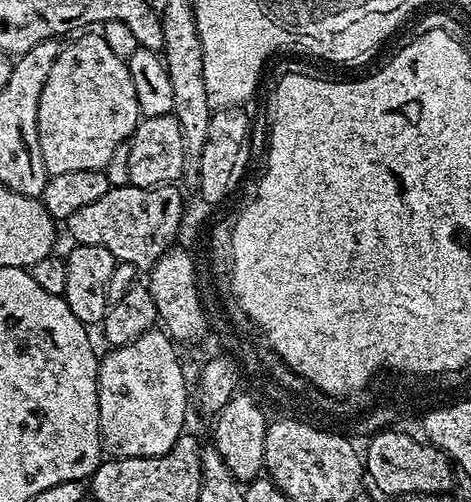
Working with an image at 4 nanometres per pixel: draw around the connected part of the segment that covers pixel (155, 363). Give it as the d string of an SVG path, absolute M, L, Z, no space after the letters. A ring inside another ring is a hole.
M153 328L130 340L130 344L109 349L109 354L99 359L100 375L96 383L100 441L109 455L117 458L157 458L170 452L180 435L185 433L184 417L188 414L188 400L190 404L190 382L188 386L176 349L177 343L163 329Z

